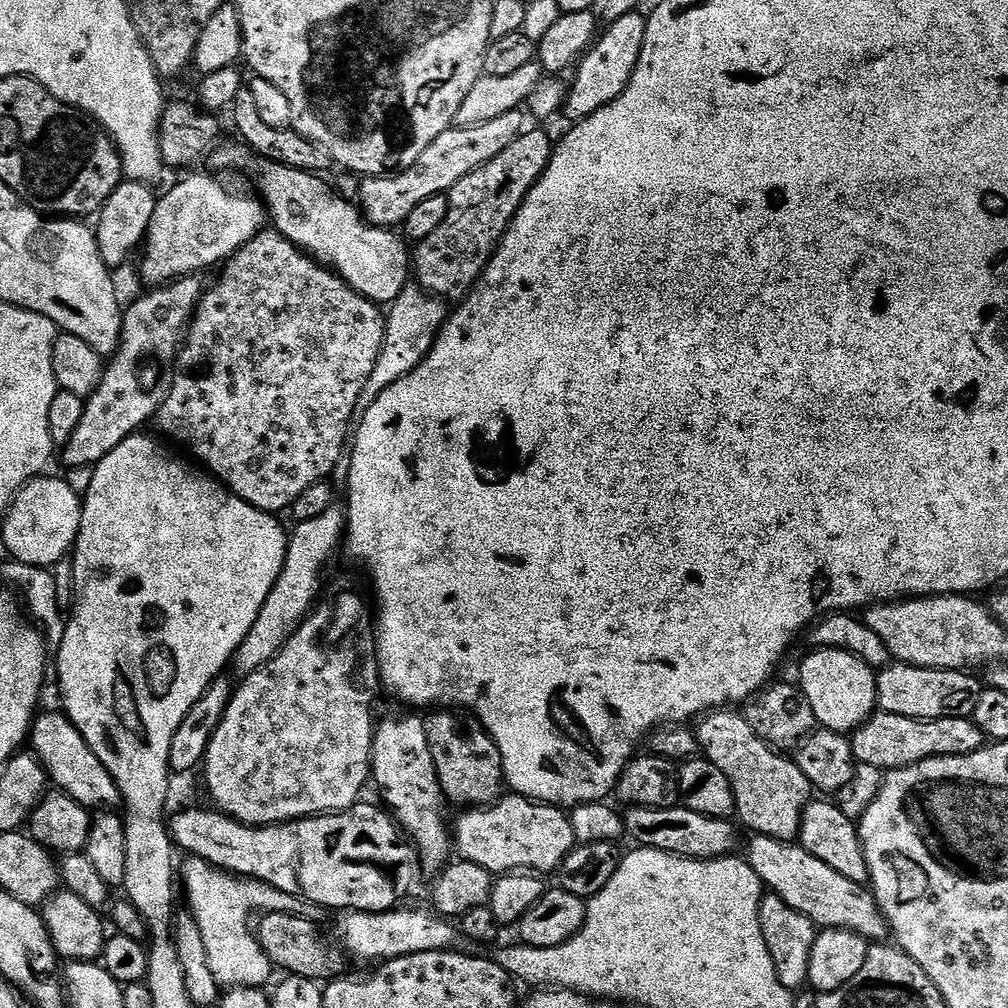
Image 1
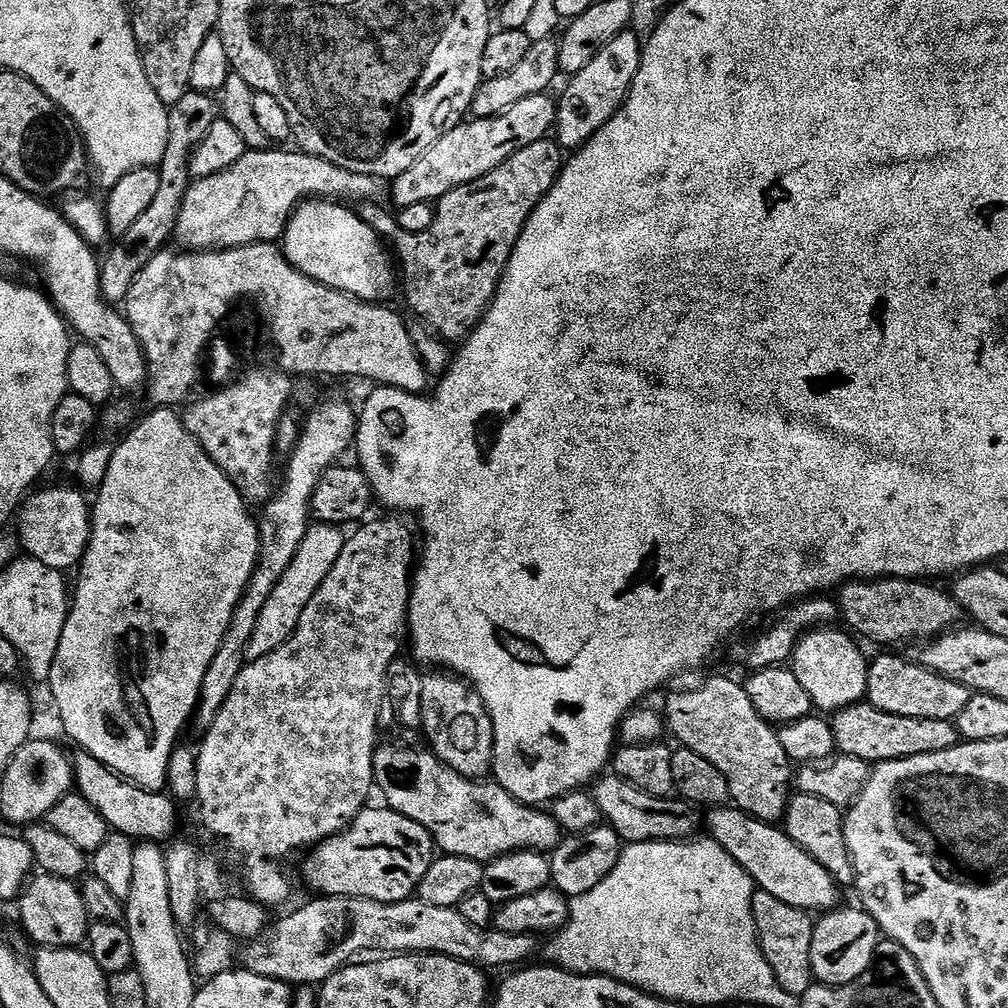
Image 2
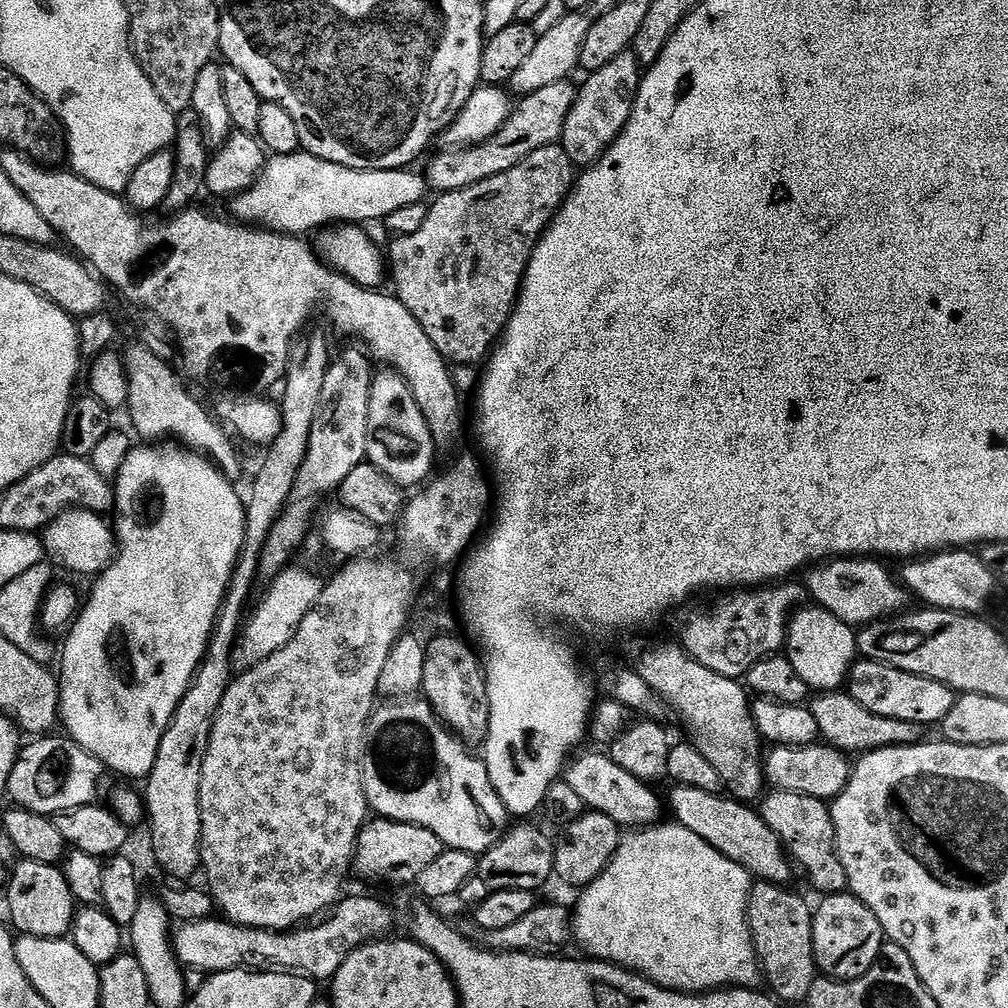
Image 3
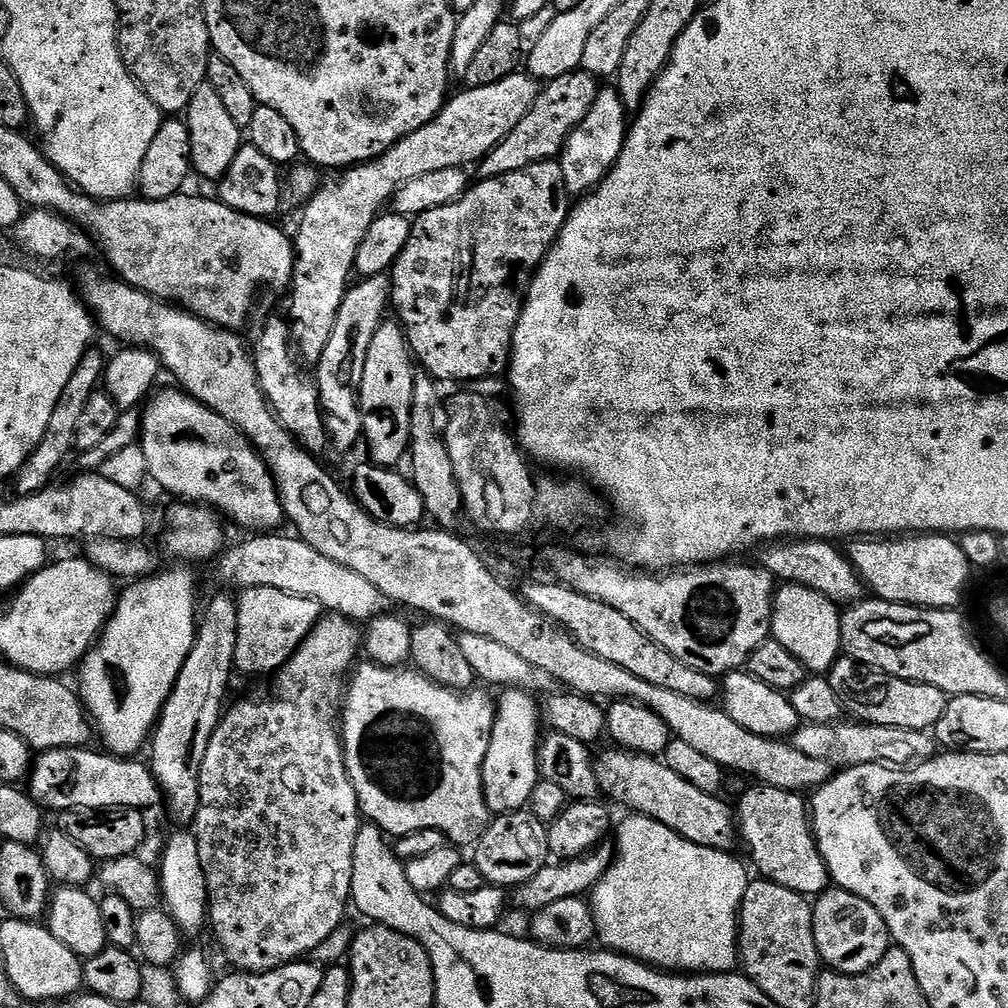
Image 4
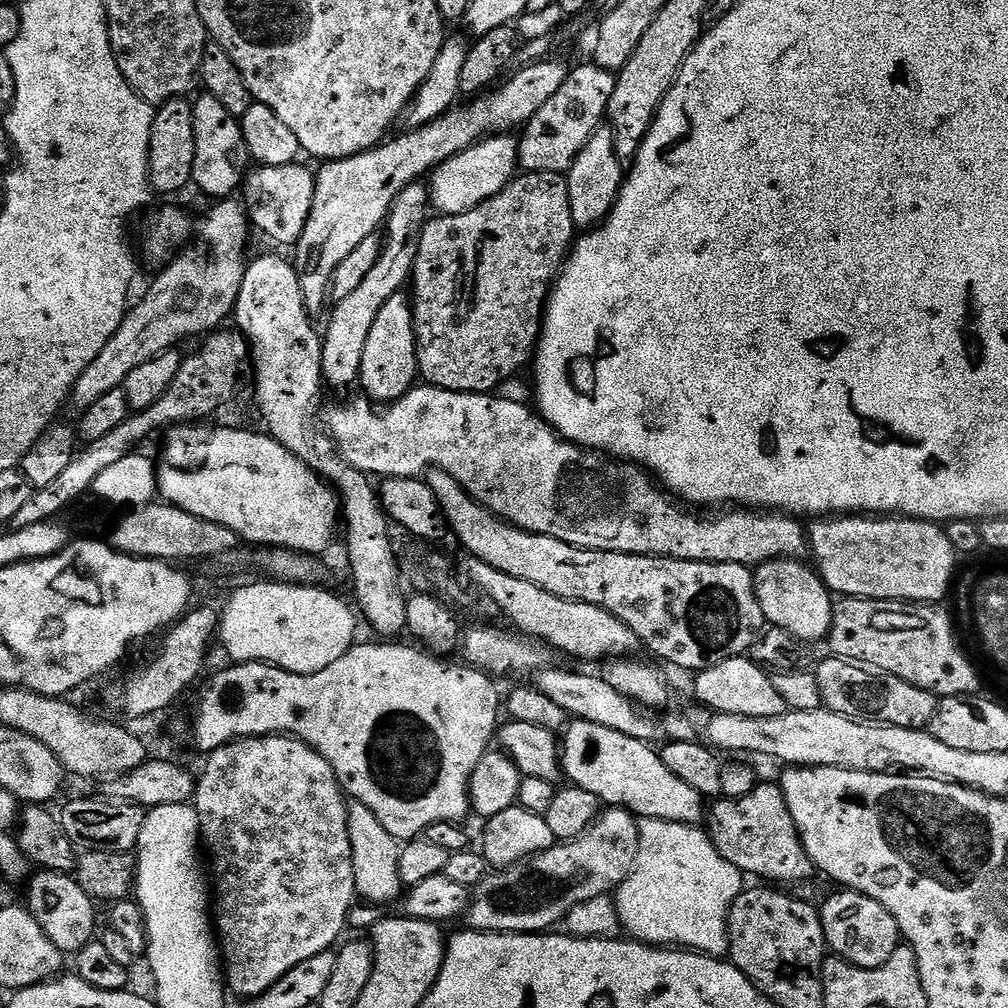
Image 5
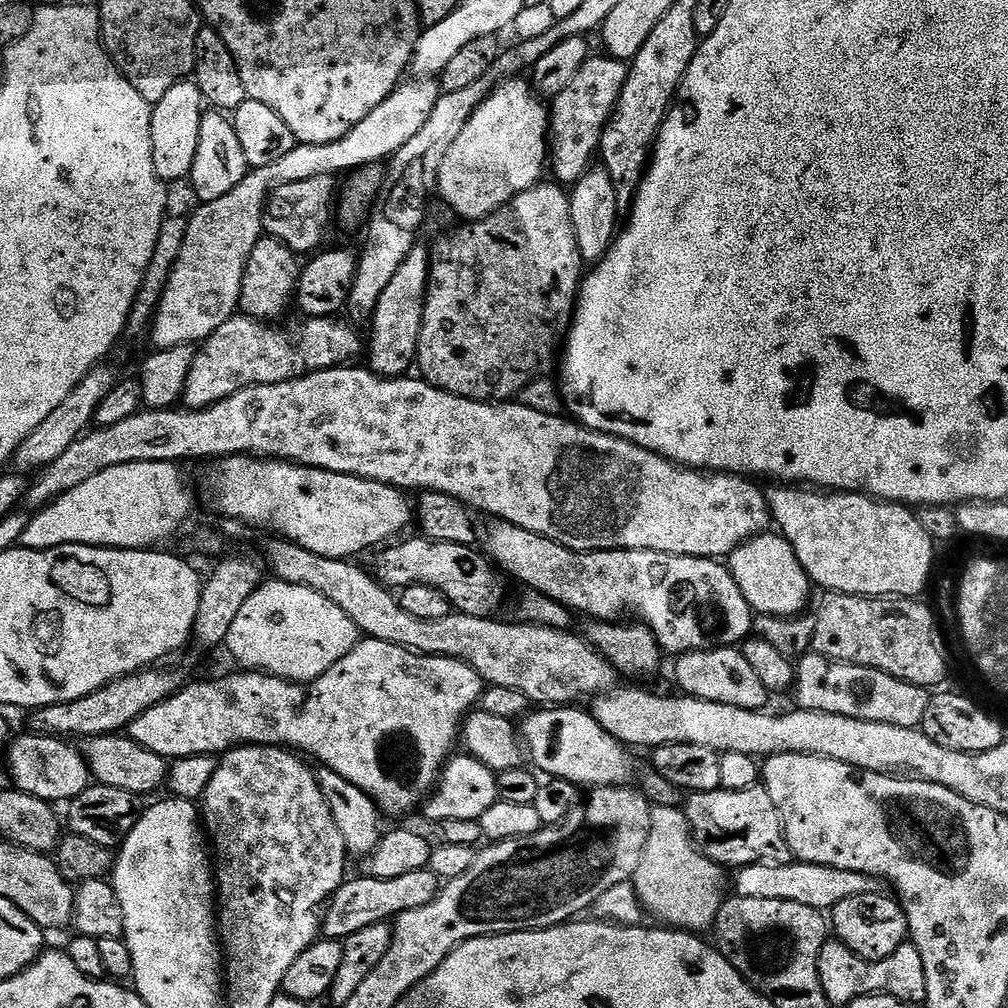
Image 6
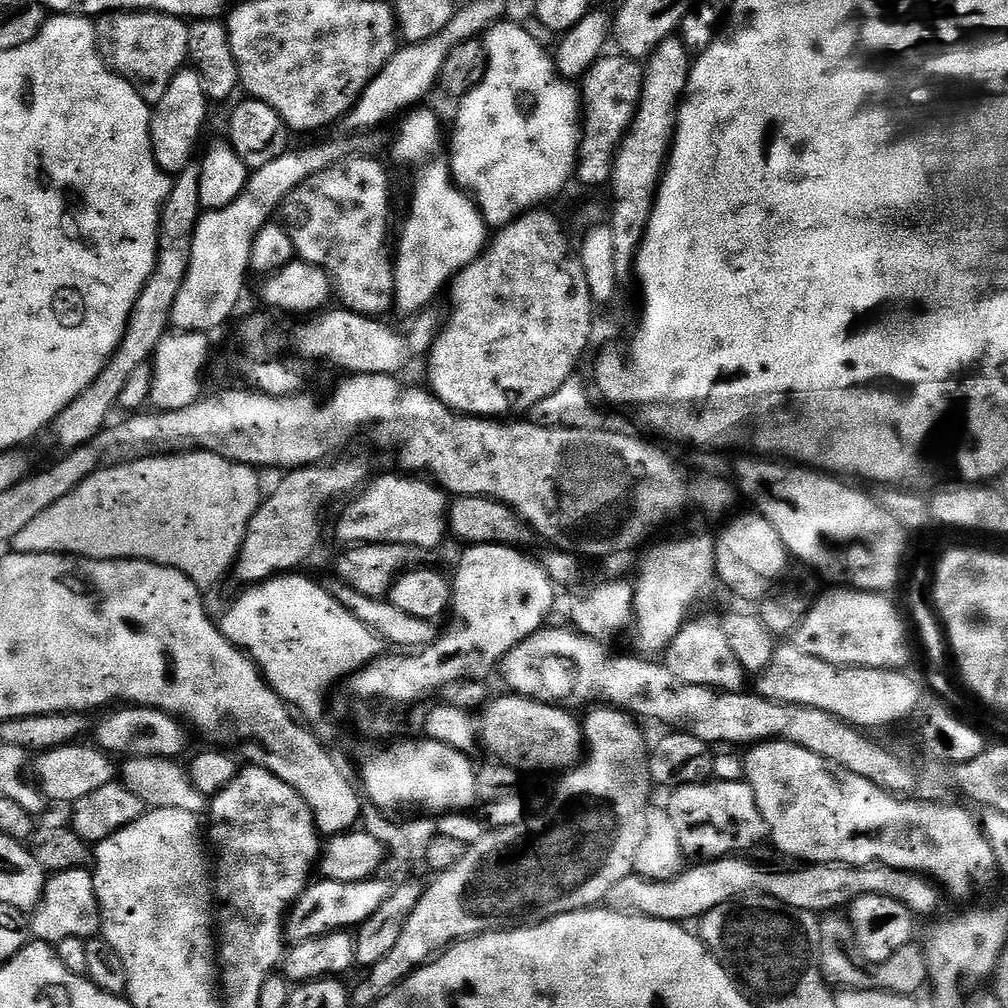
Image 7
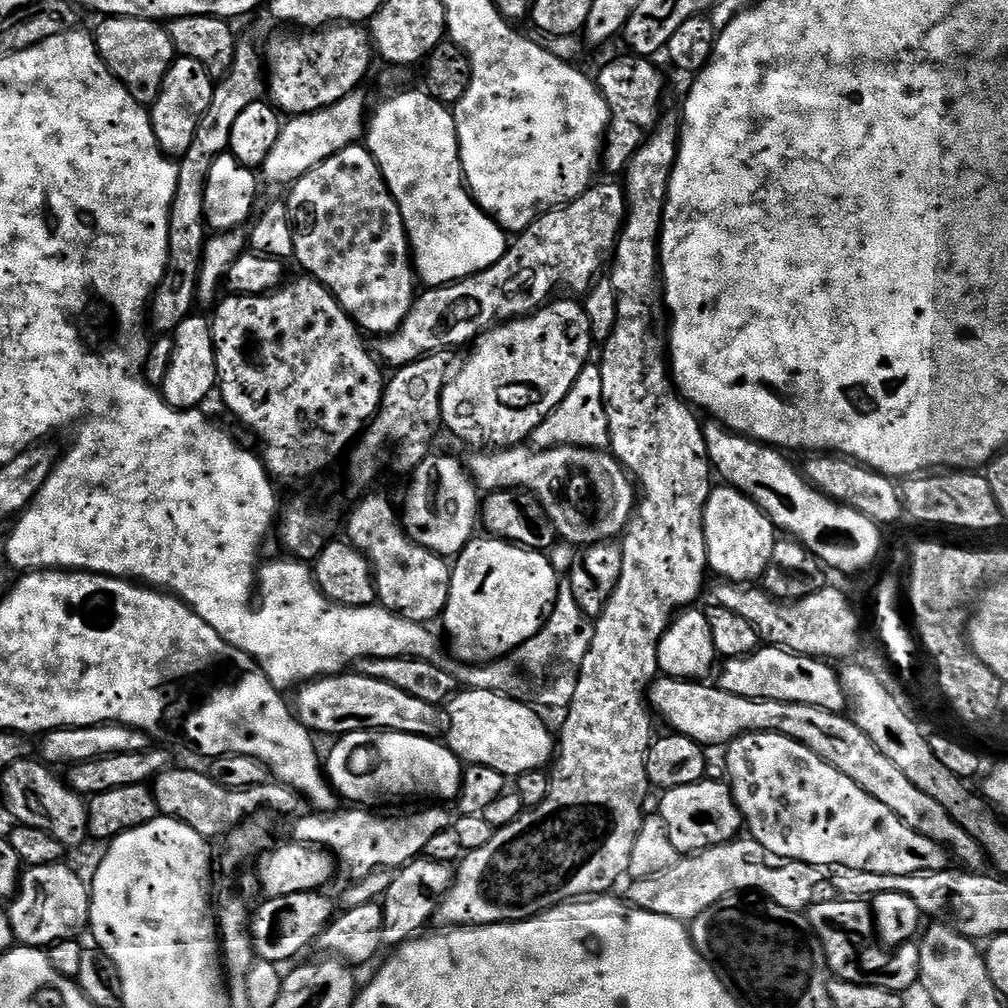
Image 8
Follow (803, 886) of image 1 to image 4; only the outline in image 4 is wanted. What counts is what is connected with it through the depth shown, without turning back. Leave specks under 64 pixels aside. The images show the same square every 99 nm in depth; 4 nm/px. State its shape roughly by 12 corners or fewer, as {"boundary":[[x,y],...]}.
{"boundary":[[599,753],[601,785],[633,813],[732,852],[738,816],[657,757]]}

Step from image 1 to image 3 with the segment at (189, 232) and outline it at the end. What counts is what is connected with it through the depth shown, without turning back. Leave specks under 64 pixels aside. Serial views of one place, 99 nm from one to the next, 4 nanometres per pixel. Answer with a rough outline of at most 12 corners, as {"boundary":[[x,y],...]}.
{"boundary":[[272,156],[231,215],[297,238],[425,199],[416,170]]}

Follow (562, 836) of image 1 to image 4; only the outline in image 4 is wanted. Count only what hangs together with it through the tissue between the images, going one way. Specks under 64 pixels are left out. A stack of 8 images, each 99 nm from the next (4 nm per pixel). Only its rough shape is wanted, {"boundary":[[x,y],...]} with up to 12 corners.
{"boundary":[[361,663],[342,709],[360,811],[475,845],[490,823],[477,690]]}

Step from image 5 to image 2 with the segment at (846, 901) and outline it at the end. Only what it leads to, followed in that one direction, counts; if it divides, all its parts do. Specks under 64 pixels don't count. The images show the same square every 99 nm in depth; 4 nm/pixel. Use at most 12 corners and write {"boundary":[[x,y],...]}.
{"boundary":[[863,907],[815,921],[813,977],[837,988],[871,966],[882,933]]}

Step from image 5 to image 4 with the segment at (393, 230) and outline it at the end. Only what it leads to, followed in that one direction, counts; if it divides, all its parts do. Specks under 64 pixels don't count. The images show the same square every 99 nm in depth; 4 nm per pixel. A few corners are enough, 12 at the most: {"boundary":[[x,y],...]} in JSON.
{"boundary":[[392,282],[349,287],[314,366],[331,443],[364,435],[360,409],[371,339]]}

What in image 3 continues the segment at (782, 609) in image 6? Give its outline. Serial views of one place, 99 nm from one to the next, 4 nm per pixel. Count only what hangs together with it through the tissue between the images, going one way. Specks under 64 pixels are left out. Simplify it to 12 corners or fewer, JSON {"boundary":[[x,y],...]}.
{"boundary":[[819,606],[789,619],[786,655],[816,694],[845,687],[853,625]]}

